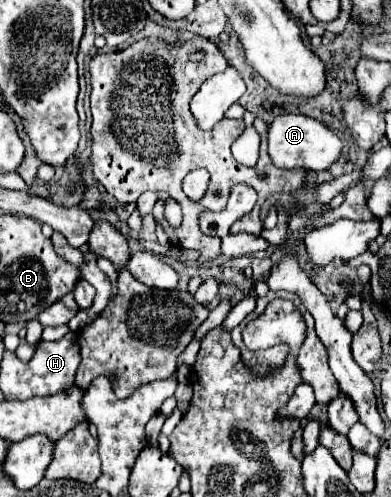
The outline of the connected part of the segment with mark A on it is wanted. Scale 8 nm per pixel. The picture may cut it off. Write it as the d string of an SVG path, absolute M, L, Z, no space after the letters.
M278 115L268 125L268 155L272 163L280 169L306 169L306 171L326 171L342 153L342 141L338 135L322 125L320 121L306 115Z

